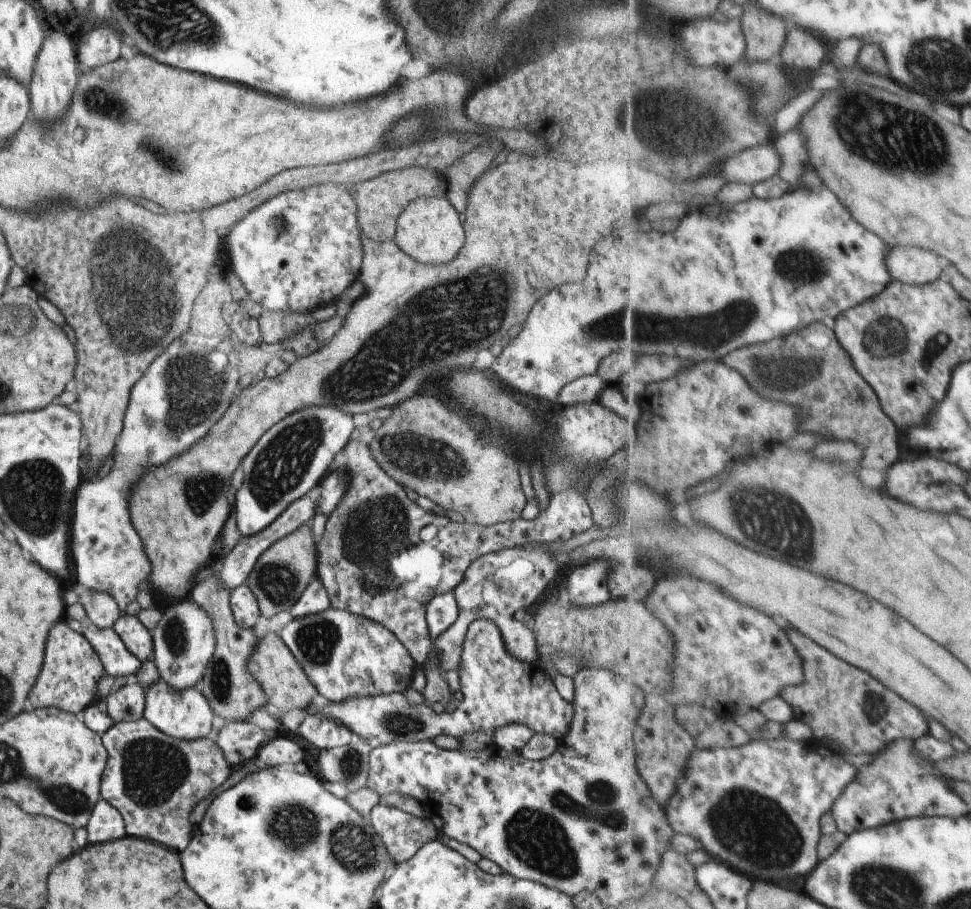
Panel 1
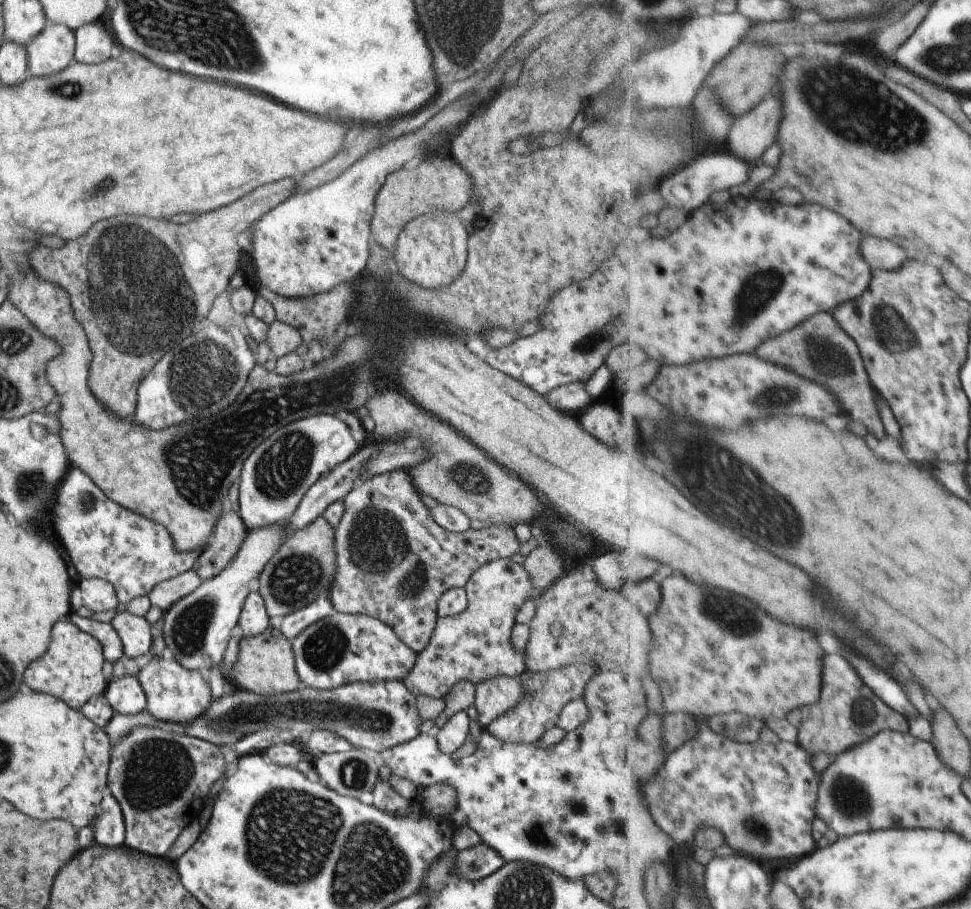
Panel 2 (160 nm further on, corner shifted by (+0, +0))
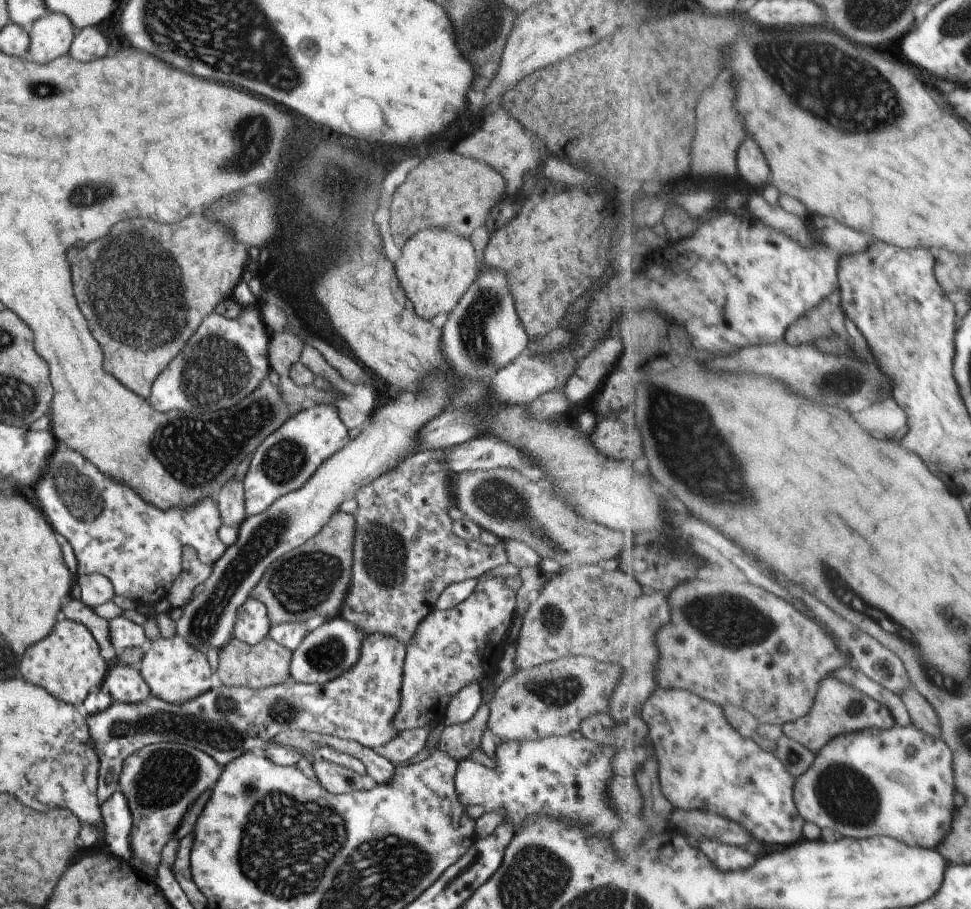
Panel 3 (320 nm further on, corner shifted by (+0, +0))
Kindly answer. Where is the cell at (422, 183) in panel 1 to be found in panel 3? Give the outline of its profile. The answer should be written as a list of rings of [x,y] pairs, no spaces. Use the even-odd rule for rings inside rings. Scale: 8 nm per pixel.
[[[451,150],[425,156],[409,170],[405,182],[393,194],[390,205],[389,234],[397,248],[418,229],[440,227],[468,239],[503,198],[505,180],[492,167]]]

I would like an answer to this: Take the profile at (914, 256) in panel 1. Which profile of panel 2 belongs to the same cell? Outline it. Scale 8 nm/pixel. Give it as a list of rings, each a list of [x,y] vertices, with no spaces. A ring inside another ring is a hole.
[[[873,236],[863,238],[861,252],[871,268],[887,268],[887,270],[899,268],[901,262],[909,260],[909,254],[903,248],[891,246],[889,240],[881,240],[881,238],[873,238]]]

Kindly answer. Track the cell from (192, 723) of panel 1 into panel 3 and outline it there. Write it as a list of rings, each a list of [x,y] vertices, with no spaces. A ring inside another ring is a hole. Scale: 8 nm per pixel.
[[[169,633],[166,639],[159,637],[144,647],[138,672],[150,695],[169,704],[189,702],[211,688],[211,668],[206,656],[173,633]]]

